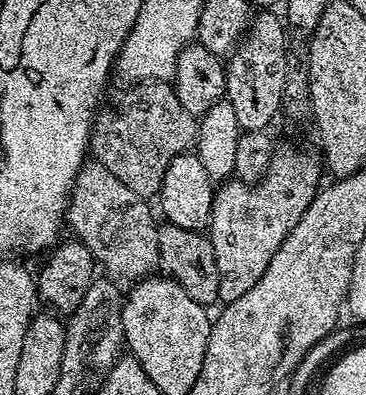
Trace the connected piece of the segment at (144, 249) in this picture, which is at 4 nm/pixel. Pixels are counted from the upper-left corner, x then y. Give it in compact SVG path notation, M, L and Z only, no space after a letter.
M87 162L78 171L70 191L70 202L66 205L65 223L73 235L88 246L95 261L107 268L114 278L123 276L129 282L146 279L159 267L158 229L154 216L143 197L138 196L116 174L112 174L104 165Z

